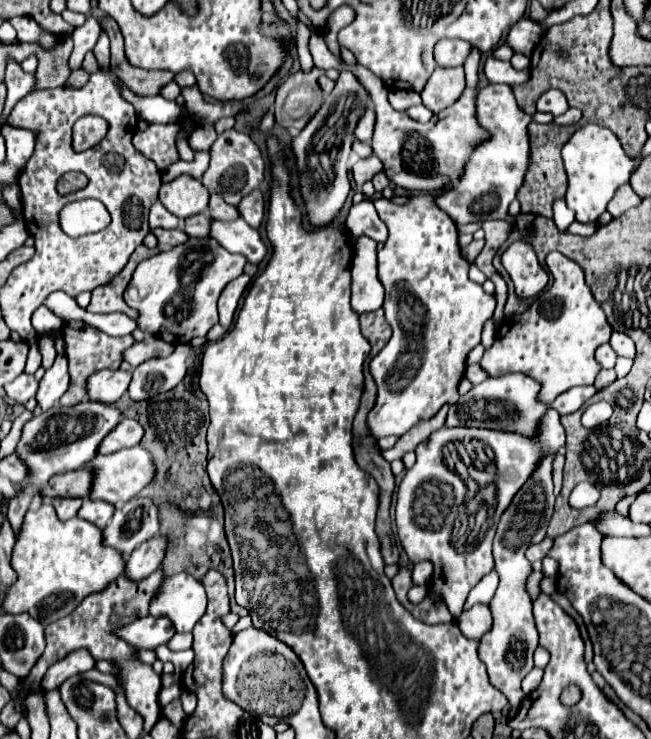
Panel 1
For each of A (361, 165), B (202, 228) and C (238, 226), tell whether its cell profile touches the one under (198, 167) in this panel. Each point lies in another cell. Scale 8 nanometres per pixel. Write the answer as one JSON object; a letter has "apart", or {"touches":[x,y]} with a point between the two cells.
{"A":"apart","B":"apart","C":"apart"}

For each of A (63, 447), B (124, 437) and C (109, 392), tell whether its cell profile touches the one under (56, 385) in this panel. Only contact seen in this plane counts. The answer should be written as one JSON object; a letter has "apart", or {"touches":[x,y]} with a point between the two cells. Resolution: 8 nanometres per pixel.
{"A":{"touches":[48,409]},"B":"apart","C":"apart"}

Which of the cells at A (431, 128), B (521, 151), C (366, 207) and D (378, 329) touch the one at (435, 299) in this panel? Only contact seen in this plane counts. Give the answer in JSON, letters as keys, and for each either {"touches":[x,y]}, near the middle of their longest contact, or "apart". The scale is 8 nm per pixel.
{"A":{"touches":[434,190]},"B":{"touches":[443,209]},"C":{"touches":[381,220]},"D":{"touches":[390,327]}}

